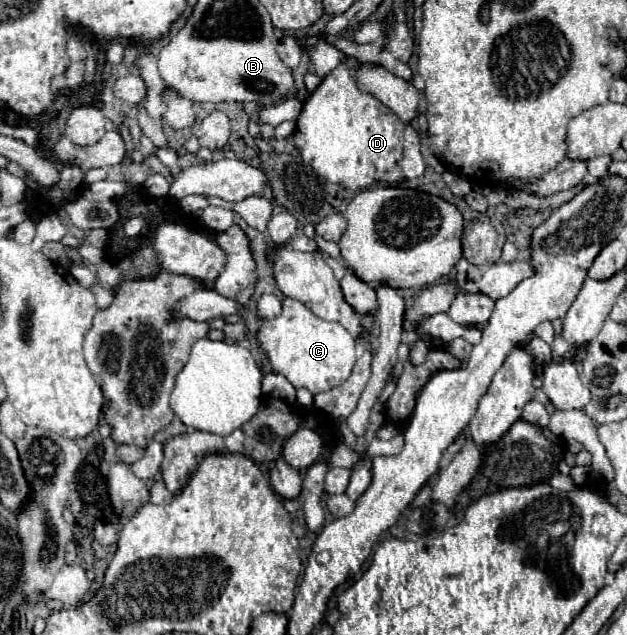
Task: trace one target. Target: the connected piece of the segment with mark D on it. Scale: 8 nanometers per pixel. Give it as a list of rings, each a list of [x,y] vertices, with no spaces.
[[[347,57],[335,71],[325,75],[319,87],[307,97],[293,129],[293,143],[301,159],[311,165],[321,179],[353,191],[383,181],[395,169],[395,163],[403,157],[403,131],[407,129],[407,125],[373,95],[357,87],[351,73],[359,69],[359,65],[357,59]]]

